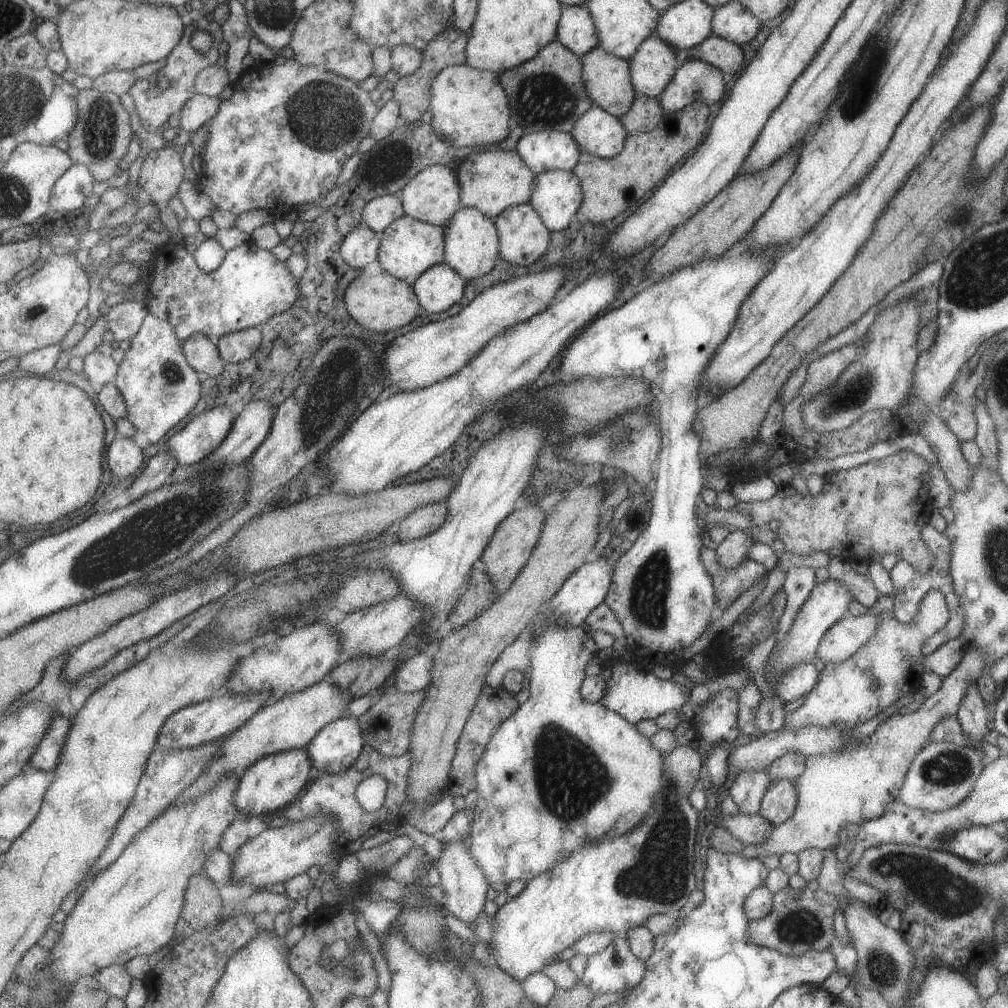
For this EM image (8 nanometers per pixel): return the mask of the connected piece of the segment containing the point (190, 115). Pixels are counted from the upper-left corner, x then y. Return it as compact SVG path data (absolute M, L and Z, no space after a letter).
M196 92L195 96L190 98L183 107L179 128L193 135L209 119L219 114L221 103L222 100L217 97L210 97Z

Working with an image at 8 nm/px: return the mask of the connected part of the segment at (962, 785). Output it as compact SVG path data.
M929 741L908 766L896 800L922 811L942 811L958 805L973 790L983 766L981 757L967 745Z

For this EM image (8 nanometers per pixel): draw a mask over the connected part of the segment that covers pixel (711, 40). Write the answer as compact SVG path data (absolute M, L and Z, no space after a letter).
M713 34L693 48L676 50L675 58L679 65L685 61L702 60L705 64L731 75L741 70L743 66L741 47Z

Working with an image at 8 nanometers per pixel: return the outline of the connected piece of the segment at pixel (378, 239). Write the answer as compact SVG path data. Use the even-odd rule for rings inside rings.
M363 224L345 237L342 255L353 268L365 268L380 258L382 238L383 234Z

